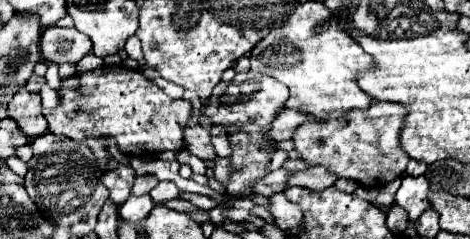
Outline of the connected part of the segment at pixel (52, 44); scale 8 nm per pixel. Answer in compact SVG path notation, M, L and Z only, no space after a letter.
M49 26L41 34L39 48L45 60L57 62L57 64L79 62L91 50L91 40L87 38L87 34L75 28Z

